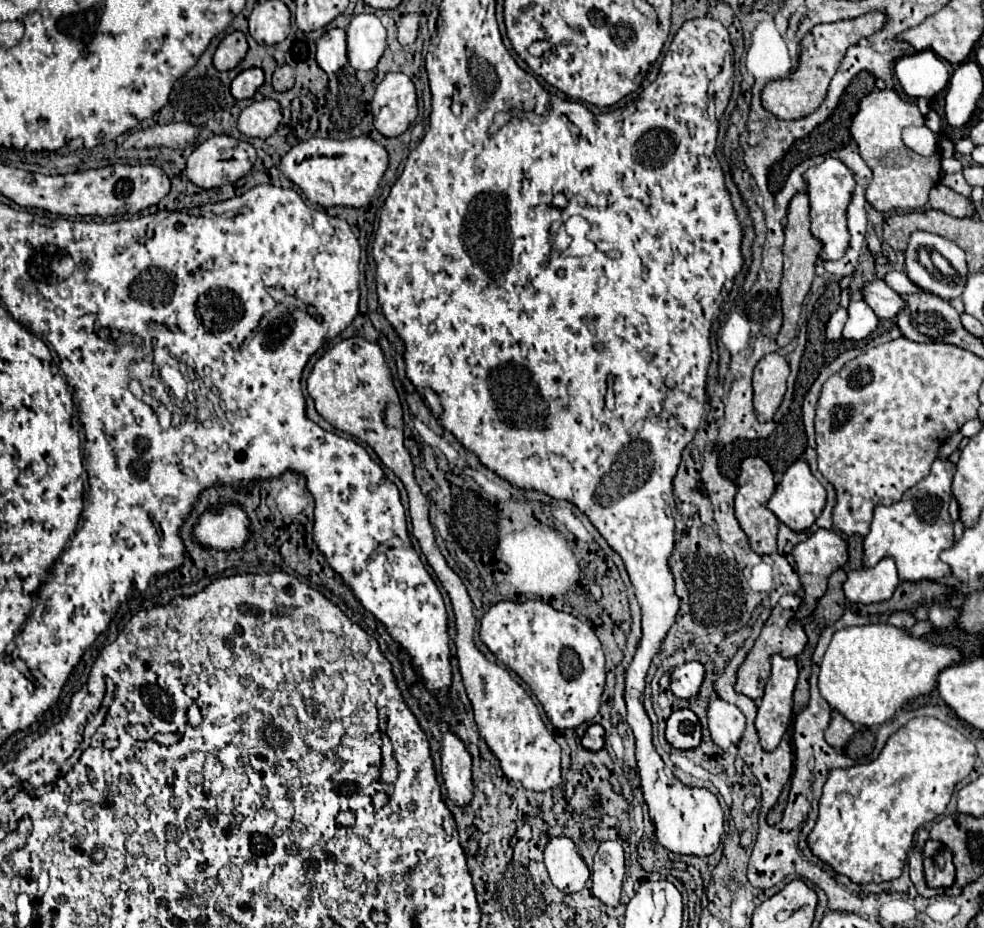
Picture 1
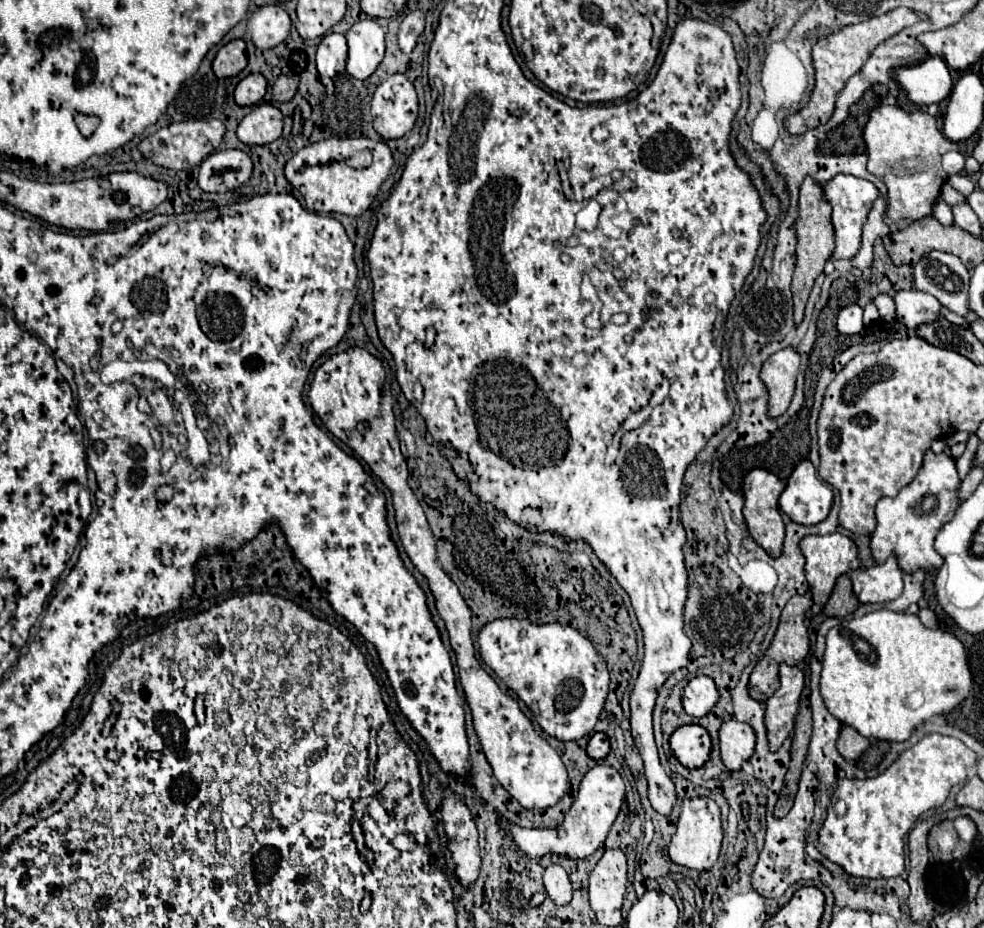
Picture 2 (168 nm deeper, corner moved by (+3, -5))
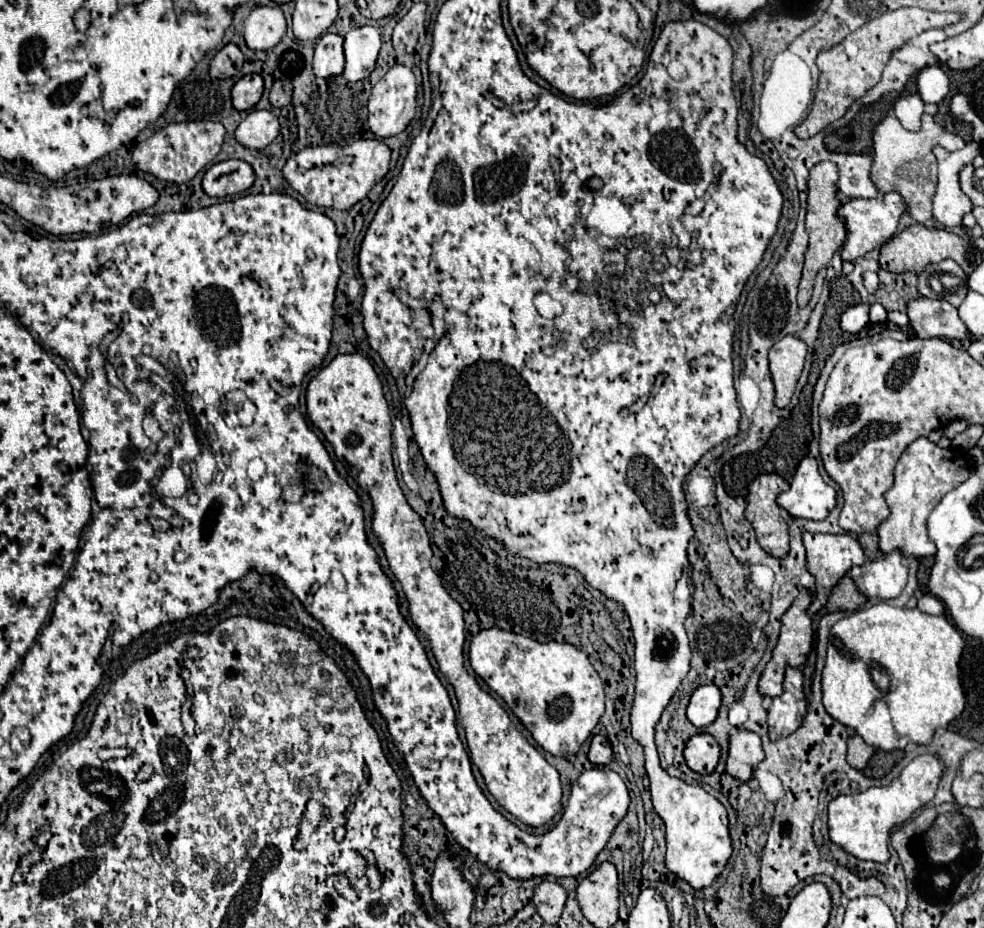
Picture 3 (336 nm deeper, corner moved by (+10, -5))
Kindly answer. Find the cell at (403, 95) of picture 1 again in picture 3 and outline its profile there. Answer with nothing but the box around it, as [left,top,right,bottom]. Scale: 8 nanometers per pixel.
[368,65,416,137]

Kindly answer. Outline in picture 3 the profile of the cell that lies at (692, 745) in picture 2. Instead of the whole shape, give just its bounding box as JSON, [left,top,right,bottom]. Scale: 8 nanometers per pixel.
[684,733,720,775]

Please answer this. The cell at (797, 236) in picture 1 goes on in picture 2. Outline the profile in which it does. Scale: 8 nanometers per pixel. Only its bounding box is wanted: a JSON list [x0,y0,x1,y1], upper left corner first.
[791,177,835,323]

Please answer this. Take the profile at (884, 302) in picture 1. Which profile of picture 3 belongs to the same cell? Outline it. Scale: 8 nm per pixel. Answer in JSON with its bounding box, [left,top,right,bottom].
[906,297,968,339]

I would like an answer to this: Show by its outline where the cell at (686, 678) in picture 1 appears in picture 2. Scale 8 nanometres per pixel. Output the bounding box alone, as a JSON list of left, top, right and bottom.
[683,675,719,717]

